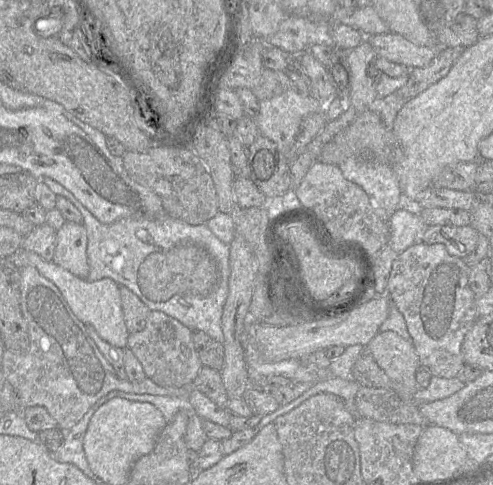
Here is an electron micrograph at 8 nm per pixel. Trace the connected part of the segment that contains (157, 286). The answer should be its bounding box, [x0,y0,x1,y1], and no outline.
[37,178,230,343]

